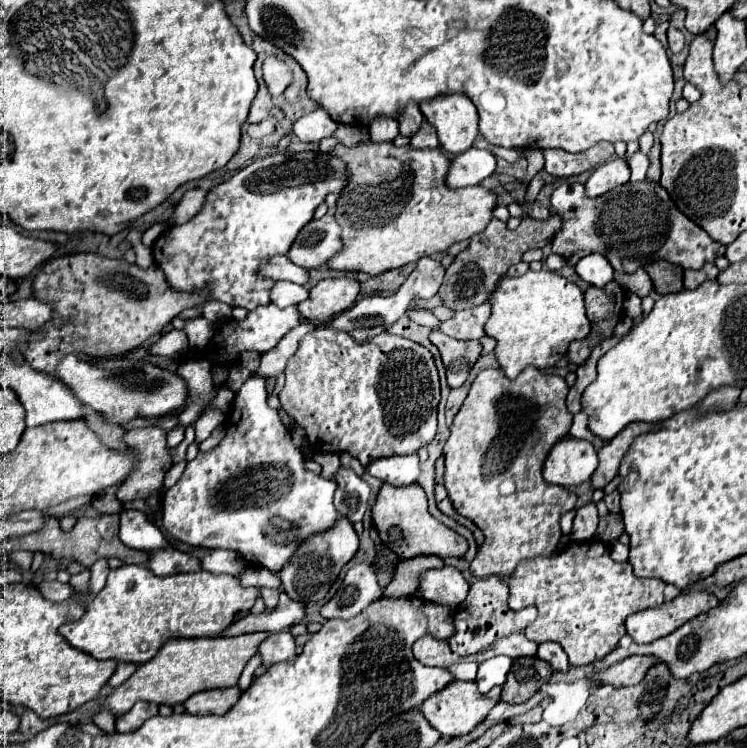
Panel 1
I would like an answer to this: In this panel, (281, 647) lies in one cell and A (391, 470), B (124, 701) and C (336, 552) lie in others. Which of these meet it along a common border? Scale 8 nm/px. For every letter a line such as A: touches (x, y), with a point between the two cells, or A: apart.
A: apart
B: touches (263, 641)
C: apart

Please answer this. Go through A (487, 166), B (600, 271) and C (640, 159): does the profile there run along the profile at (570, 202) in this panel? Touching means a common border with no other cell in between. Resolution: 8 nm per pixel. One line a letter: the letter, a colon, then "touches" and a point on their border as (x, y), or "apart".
A: apart
B: touches (598, 253)
C: touches (638, 182)

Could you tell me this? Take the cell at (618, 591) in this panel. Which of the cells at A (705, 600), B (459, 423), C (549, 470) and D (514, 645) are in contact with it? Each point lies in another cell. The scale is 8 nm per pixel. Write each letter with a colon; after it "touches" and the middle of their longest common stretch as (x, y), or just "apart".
A: touches (639, 611)
B: touches (531, 557)
C: apart
D: touches (530, 639)

